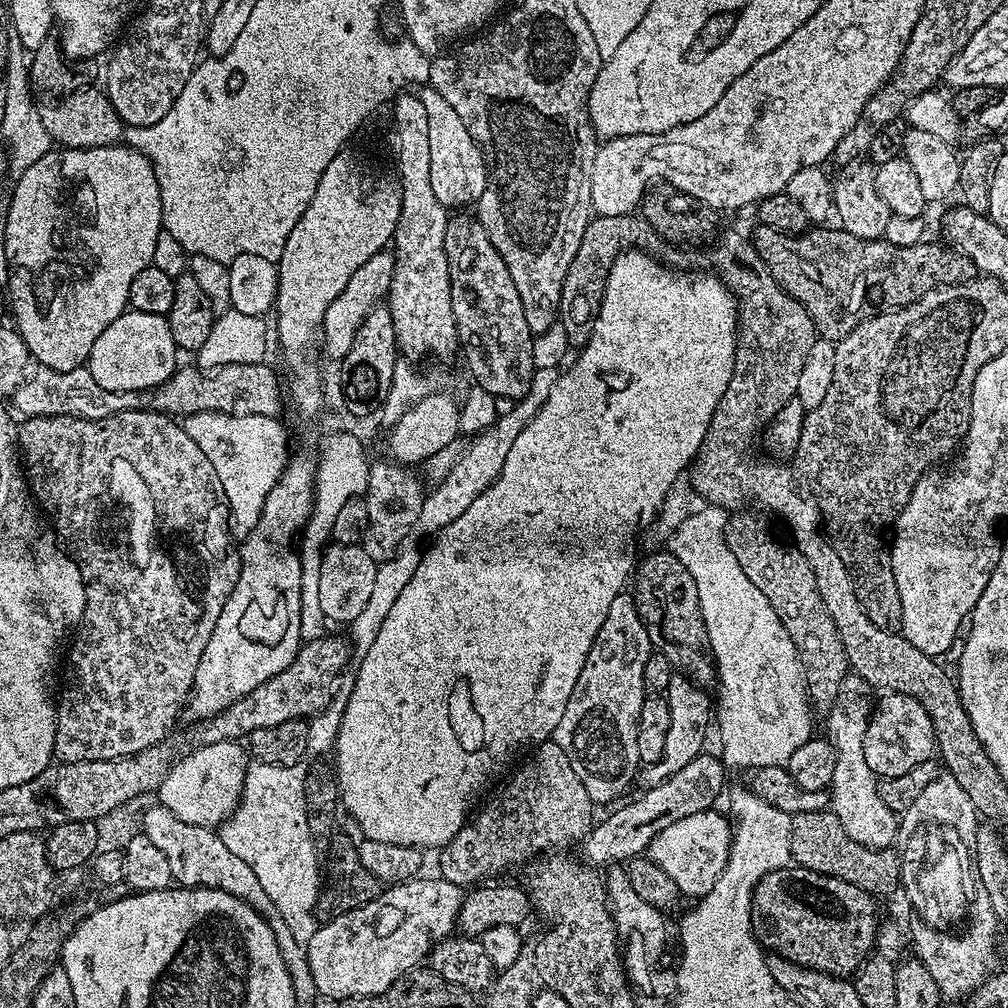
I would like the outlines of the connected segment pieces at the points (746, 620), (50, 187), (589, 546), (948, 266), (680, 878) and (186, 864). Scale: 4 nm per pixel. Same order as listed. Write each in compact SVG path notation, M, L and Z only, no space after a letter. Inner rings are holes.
M700 506L673 530L672 541L666 544L666 548L674 558L678 558L678 562L682 562L682 566L686 566L686 570L690 570L690 578L694 578L698 586L698 602L706 622L706 634L710 638L718 688L720 684L720 709L715 709L714 716L717 721L720 719L719 751L725 765L729 769L747 770L787 765L790 754L814 736L814 712L804 682L804 667L800 665L800 655L796 653L790 634L786 634L786 626L782 626L778 614L774 614L774 606L770 606L766 594L746 578L744 568L729 550L725 509Z
M121 146L121 148L66 148L52 150L34 162L29 169L15 177L16 189L12 192L12 201L8 204L8 216L3 217L5 224L5 240L2 243L4 256L8 259L8 296L12 299L12 312L16 315L14 327L19 332L29 351L31 359L39 367L50 370L68 371L76 367L82 367L88 363L88 355L98 342L98 334L114 322L129 307L130 282L141 270L152 263L154 258L155 243L162 231L164 219L162 218L162 198L158 190L158 178L154 174L154 166L141 152L134 148Z
M625 250L620 252L614 258L610 266L609 276L606 278L605 292L602 294L600 309L593 322L592 333L589 334L589 340L584 347L579 349L580 357L572 364L572 369L560 374L553 386L549 397L540 410L533 416L533 420L518 434L514 441L514 446L510 446L510 454L506 454L506 466L498 474L498 478L470 504L469 509L450 526L446 526L437 536L427 545L426 551L420 557L418 570L414 570L414 578L406 582L402 594L394 601L394 606L390 614L386 614L386 622L382 622L382 630L378 630L378 638L374 638L374 646L366 650L359 657L360 669L356 672L356 681L348 692L348 701L342 714L342 726L338 730L336 747L334 751L338 756L338 774L340 780L344 780L344 800L346 806L352 807L352 812L356 815L356 820L372 832L372 836L377 836L380 840L396 840L396 844L440 844L440 840L448 840L452 832L460 833L465 824L470 820L468 811L472 808L472 803L476 800L476 795L515 758L519 752L527 753L533 746L544 743L555 733L558 722L562 722L562 714L566 710L566 702L570 702L570 694L574 694L574 682L578 682L578 674L582 674L582 666L586 666L586 654L590 654L590 646L594 646L594 638L598 638L598 630L602 622L606 622L606 613L610 610L610 605L614 603L614 598L618 598L625 591L624 583L629 583L630 577L634 572L634 562L628 559L636 552L636 539L640 536L640 531L655 518L660 512L660 507L664 504L664 499L668 496L668 491L676 484L676 479L680 475L685 475L686 462L696 459L696 453L700 451L702 442L706 438L706 430L712 421L712 411L718 406L722 394L726 394L726 386L732 377L732 371L736 365L736 314L738 311L738 301L728 287L720 281L719 276L709 274L704 270L691 270L692 272L675 272L672 268L667 268L664 264L659 264L652 256L647 256L644 250Z
M762 223L755 225L756 229L750 233L750 243L756 247L756 252L760 256L760 264L766 269L769 276L773 276L776 280L776 285L783 292L790 294L802 307L806 310L806 314L810 314L810 318L814 322L817 333L823 339L833 342L839 342L842 338L846 338L846 334L850 334L850 330L857 328L863 320L870 319L871 316L879 316L881 312L891 312L898 308L905 308L907 304L913 304L918 298L922 298L922 294L926 294L930 290L934 290L943 284L965 284L968 280L977 279L978 273L976 267L973 266L961 252L955 251L943 243L928 244L929 242L921 242L914 246L894 246L888 243L887 240L881 238L879 240L863 240L862 238L854 238L854 234L844 231L839 226L812 226L808 231L801 232L799 236L787 236L785 232L774 230L770 226Z
M709 810L682 818L662 830L648 844L647 859L653 860L670 878L674 878L674 886L678 886L685 897L699 898L714 890L714 882L718 882L728 861L733 825L727 815L724 817L716 811Z
M155 806L144 816L144 828L142 835L150 838L150 842L154 842L154 846L158 846L158 850L162 850L162 854L166 854L166 862L170 864L170 874L173 881L181 888L217 888L226 894L232 894L234 898L240 898L242 902L246 902L254 909L255 912L268 914L273 911L270 898L266 896L266 890L262 890L262 885L258 883L258 878L254 874L254 870L250 870L250 866L246 866L246 862L242 862L242 858L237 858L229 848L226 842L222 842L222 838L213 829L203 828L202 826L194 826L190 822L182 822L182 818L178 818L174 813L163 806Z

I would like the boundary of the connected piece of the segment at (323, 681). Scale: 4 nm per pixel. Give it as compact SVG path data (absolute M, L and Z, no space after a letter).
M326 634L320 640L301 643L300 652L294 658L294 662L286 666L286 670L262 682L262 686L250 690L250 694L246 694L217 716L211 716L209 720L203 721L197 727L200 729L196 732L195 743L201 745L227 740L239 741L241 738L251 736L254 730L262 730L266 726L278 726L291 720L308 720L318 715L332 701L334 688L332 683L335 682L336 675L348 664L350 644L347 639L344 640Z

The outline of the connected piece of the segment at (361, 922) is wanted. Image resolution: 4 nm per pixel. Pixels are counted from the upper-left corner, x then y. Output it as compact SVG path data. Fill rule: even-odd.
M443 878L412 879L399 884L396 891L388 892L383 899L376 900L359 912L352 912L344 919L336 921L330 928L325 928L313 940L311 953L308 956L310 973L314 978L314 986L321 997L329 996L333 1002L339 1002L355 996L377 996L382 994L398 978L421 963L420 960L431 953L434 945L447 940L456 928L456 919L460 913L460 904L465 893L458 885L452 885Z

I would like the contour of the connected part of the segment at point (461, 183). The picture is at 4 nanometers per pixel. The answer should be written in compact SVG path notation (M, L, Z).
M430 84L423 85L417 96L426 109L428 122L430 186L438 202L445 208L456 210L475 205L488 188L488 163L473 140L473 136L461 124L461 118L450 104Z

